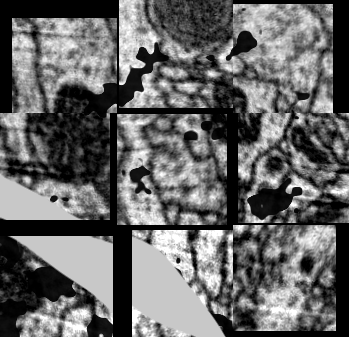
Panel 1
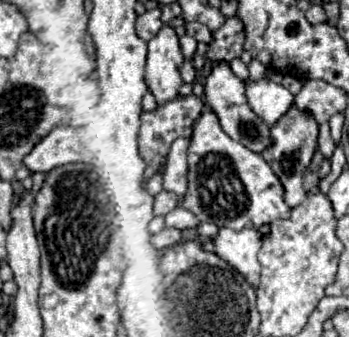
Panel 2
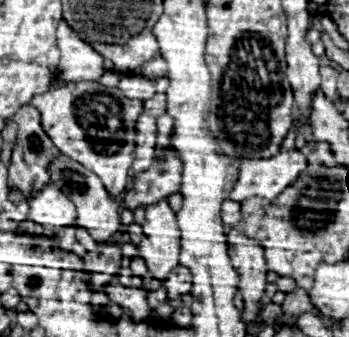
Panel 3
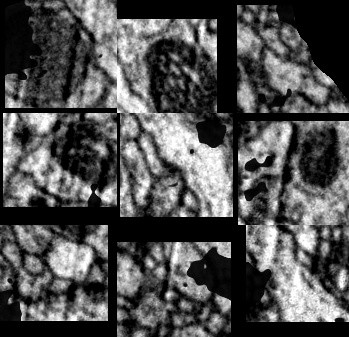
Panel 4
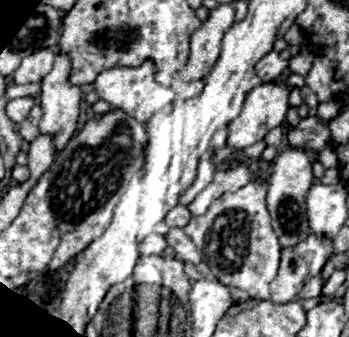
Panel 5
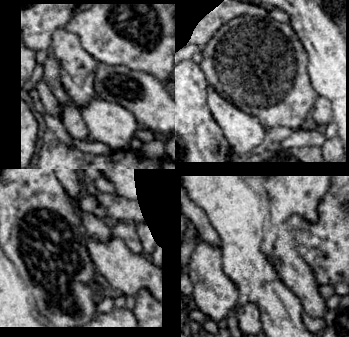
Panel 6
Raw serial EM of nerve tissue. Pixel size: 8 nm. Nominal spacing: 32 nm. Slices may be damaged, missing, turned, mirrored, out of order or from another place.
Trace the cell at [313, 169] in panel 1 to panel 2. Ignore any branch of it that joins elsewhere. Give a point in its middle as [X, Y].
[295, 137]

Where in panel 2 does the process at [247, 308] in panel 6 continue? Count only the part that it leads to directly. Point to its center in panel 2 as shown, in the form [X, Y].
[149, 24]

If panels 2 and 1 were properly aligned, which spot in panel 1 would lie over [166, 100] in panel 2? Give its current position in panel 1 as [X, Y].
[189, 206]

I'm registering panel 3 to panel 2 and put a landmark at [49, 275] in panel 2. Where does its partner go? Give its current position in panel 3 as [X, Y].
[276, 49]

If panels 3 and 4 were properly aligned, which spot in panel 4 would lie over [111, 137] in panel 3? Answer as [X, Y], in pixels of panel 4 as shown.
[103, 165]

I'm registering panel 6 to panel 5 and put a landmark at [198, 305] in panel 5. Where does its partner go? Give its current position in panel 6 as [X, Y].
[246, 121]

